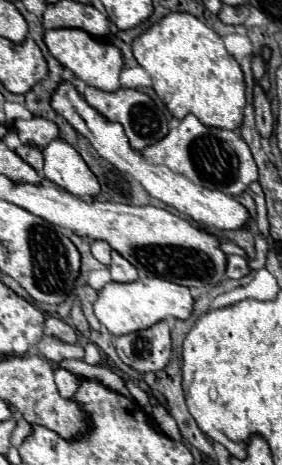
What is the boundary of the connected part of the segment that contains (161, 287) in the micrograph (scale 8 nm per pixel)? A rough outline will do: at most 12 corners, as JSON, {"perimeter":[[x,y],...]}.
{"perimeter":[[109,282],[95,316],[115,336],[193,314],[191,288]]}

